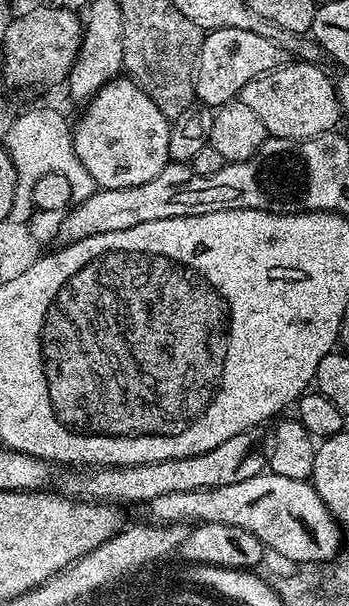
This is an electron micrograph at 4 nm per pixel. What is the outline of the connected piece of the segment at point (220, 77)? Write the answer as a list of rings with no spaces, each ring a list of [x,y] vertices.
[[[236,28],[207,32],[203,38],[199,64],[196,66],[195,99],[208,106],[218,106],[234,100],[244,86],[253,82],[253,78],[272,71],[276,66],[282,65],[284,60],[283,49],[269,38],[261,38],[261,34]]]

